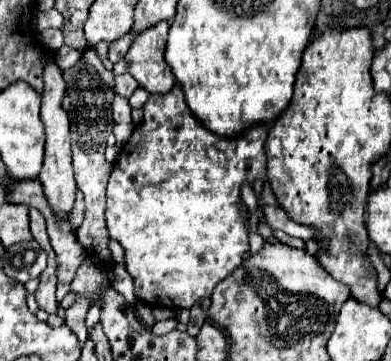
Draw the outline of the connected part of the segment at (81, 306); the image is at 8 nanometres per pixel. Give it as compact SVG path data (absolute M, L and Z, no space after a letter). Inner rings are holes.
M79 295L77 301L75 301L69 309L65 309L65 323L67 323L69 329L77 335L77 339L79 339L81 345L85 345L85 341L87 341L85 315L87 315L87 309L89 309L89 307L91 307L89 299L83 297L83 295Z

